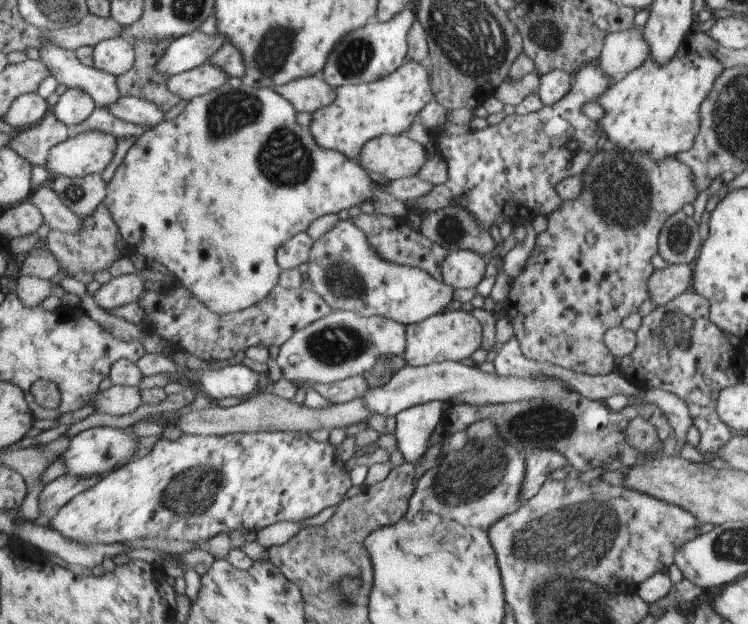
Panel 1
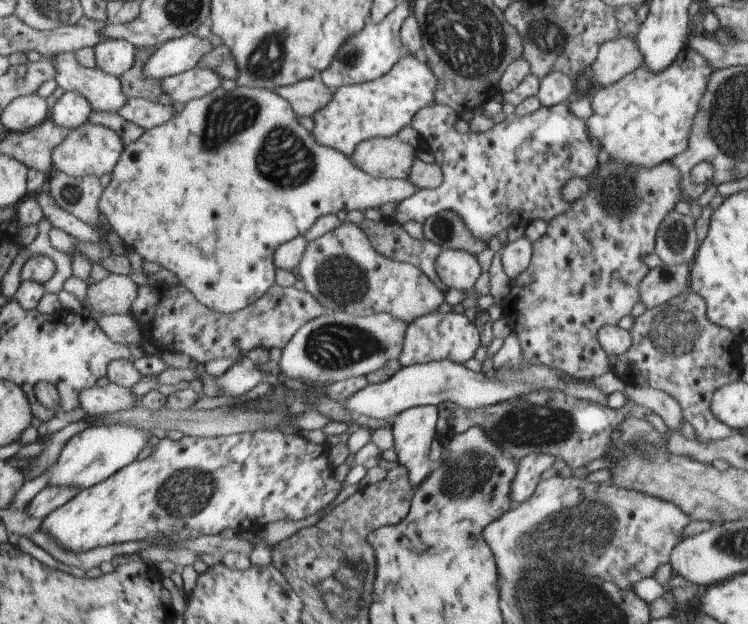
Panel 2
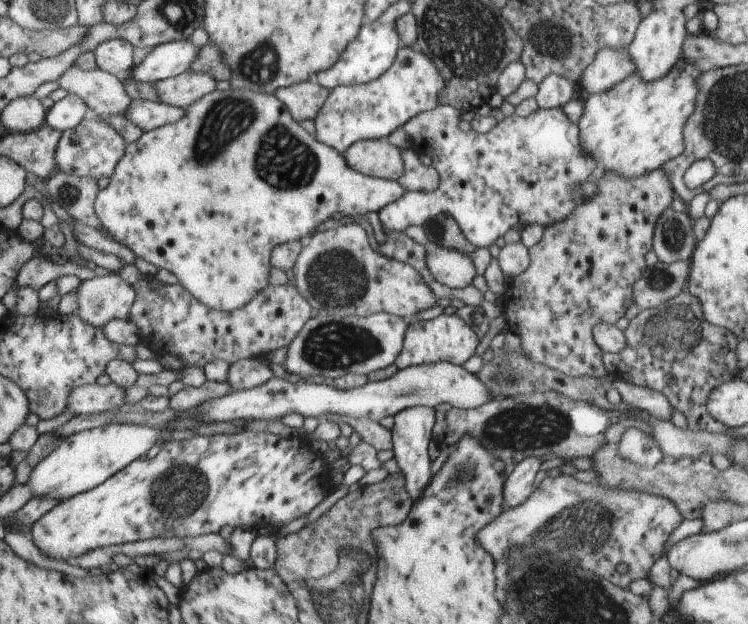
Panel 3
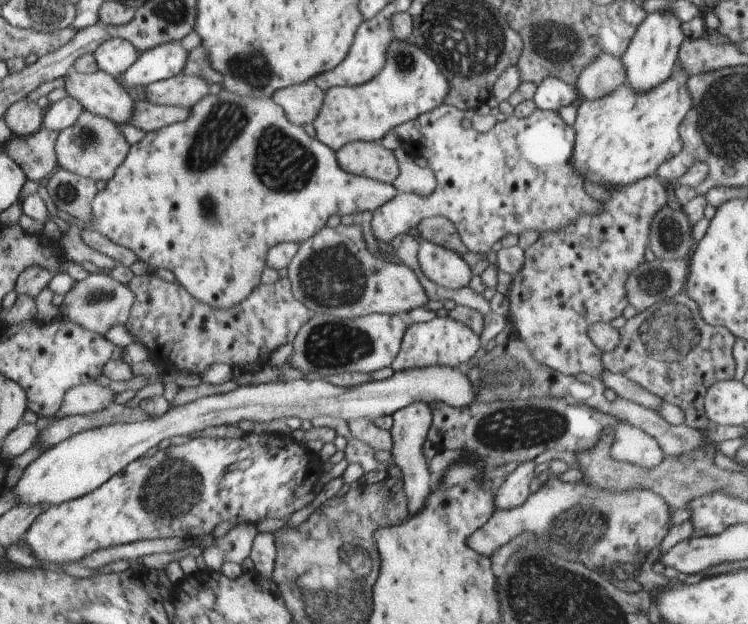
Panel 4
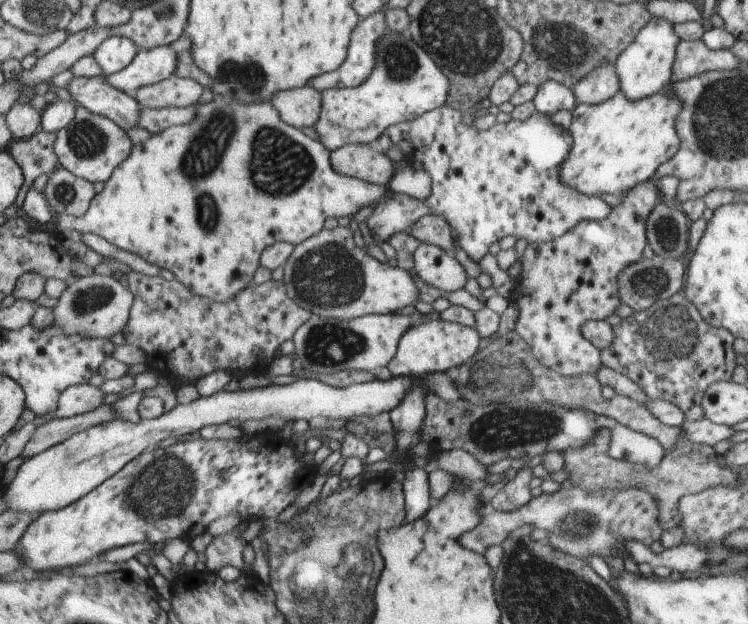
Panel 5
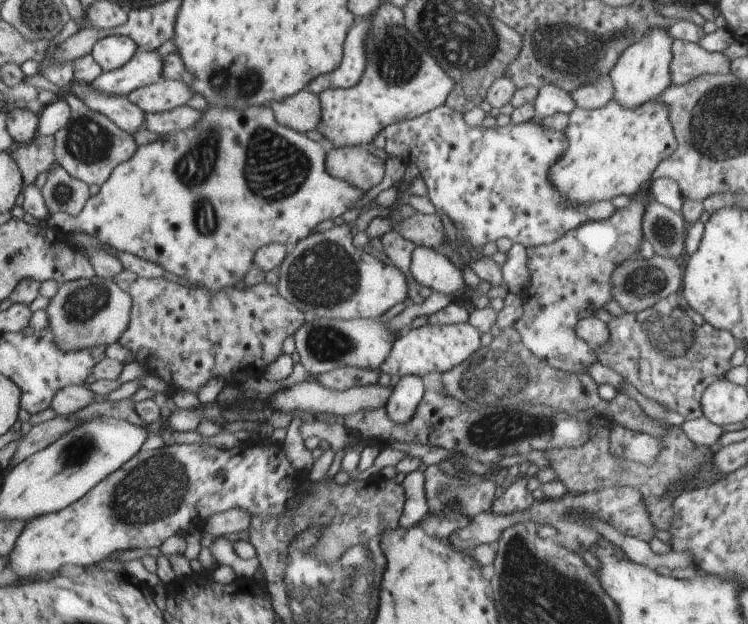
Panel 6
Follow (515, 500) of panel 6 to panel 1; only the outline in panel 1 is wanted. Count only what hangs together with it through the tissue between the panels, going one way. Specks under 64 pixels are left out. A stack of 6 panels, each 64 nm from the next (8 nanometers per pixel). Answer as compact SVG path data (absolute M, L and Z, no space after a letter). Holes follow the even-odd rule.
M535 448L524 454L525 475L518 491L518 500L530 500L546 480L545 476L553 470L561 469L566 464L565 458L550 449Z

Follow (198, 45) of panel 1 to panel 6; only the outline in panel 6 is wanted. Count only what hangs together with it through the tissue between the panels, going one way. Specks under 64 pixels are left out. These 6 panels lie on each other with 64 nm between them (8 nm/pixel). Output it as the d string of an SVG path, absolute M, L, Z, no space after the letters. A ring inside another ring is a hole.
M139 48L129 64L103 74L93 81L93 86L103 94L129 96L139 88L163 80L167 56L160 56L157 50L149 51Z

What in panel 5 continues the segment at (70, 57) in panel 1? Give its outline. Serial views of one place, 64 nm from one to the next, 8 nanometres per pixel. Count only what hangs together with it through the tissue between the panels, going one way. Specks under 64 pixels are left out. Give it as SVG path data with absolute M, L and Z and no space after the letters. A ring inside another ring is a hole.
M105 75L93 76L93 78L87 78L83 76L73 76L73 80L69 82L69 86L66 89L73 100L81 104L83 108L87 108L95 114L106 116L111 120L114 120L121 128L126 131L133 126L139 124L139 116L141 116L140 104L136 97L129 96L127 92L121 92L113 88Z

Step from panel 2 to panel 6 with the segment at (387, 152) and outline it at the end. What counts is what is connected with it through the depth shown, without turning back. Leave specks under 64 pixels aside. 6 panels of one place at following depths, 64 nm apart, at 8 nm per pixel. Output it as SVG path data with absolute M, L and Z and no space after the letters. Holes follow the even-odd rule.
M369 146L327 147L326 170L359 190L369 190L383 180L384 157Z

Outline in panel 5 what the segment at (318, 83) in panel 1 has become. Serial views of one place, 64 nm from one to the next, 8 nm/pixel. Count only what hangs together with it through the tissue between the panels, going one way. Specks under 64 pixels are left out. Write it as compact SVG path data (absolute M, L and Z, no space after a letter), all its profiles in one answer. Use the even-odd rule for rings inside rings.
M307 84L299 88L280 91L270 100L279 116L295 128L313 127L321 111L322 96L317 89Z

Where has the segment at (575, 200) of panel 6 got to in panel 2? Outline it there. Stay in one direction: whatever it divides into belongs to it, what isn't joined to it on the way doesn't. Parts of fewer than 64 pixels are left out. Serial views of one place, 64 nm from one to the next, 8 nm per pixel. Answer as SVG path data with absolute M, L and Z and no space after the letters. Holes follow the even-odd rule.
M685 43L679 54L675 56L675 60L665 70L653 74L647 70L645 64L641 64L617 82L594 90L589 97L593 112L585 120L585 124L587 124L587 136L597 140L601 148L601 158L608 157L624 165L653 168L653 166L671 160L675 155L685 151L691 124L698 112L698 102L705 94L711 72L713 72L713 68Z

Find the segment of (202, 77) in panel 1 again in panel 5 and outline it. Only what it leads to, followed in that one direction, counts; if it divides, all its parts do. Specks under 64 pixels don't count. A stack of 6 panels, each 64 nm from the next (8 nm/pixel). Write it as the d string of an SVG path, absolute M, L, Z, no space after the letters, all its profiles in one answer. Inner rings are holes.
M173 75L157 84L140 88L135 97L140 105L147 108L179 108L195 106L202 92L202 82Z

